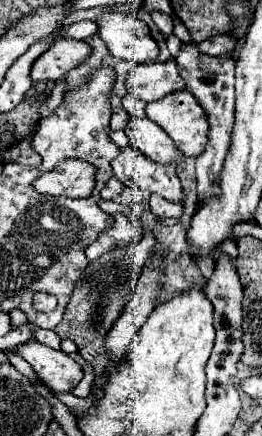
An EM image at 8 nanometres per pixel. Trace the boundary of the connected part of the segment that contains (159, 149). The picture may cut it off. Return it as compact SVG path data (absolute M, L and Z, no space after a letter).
M129 117L125 125L125 133L129 135L131 143L151 157L153 161L175 161L179 163L181 153L173 149L173 143L169 141L169 135L161 131L153 121L147 117Z

